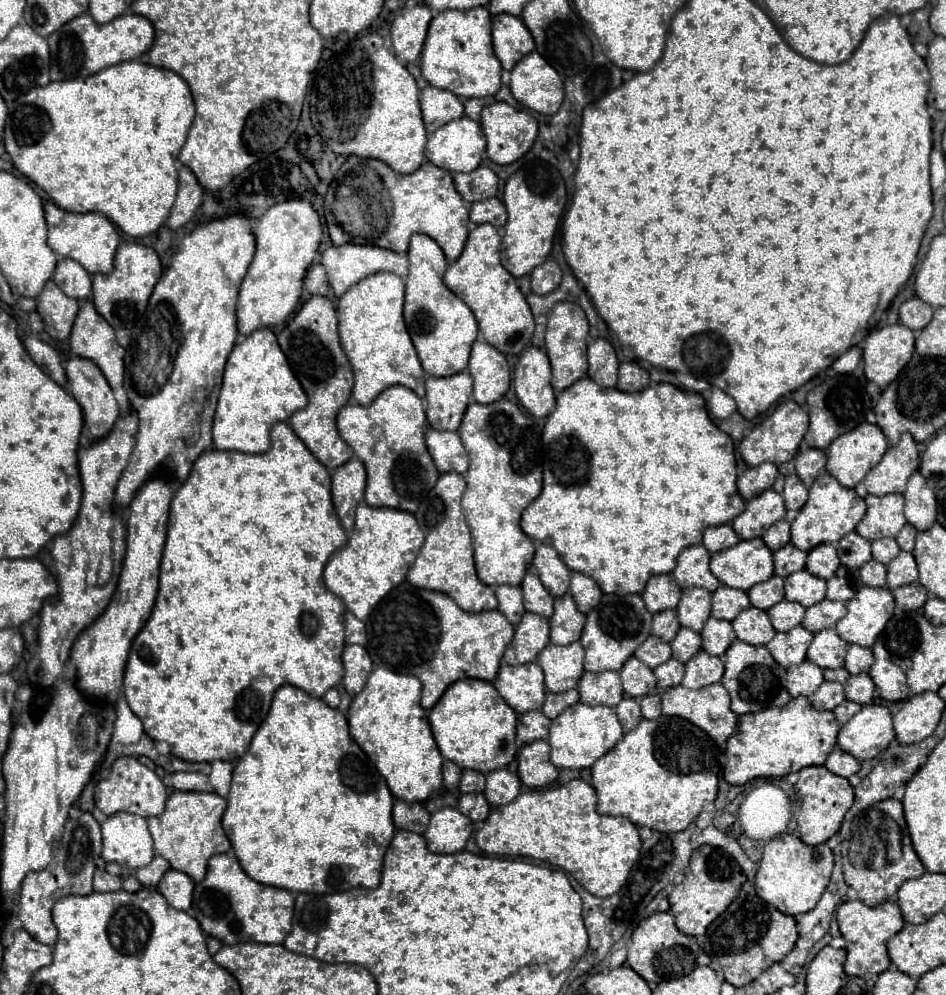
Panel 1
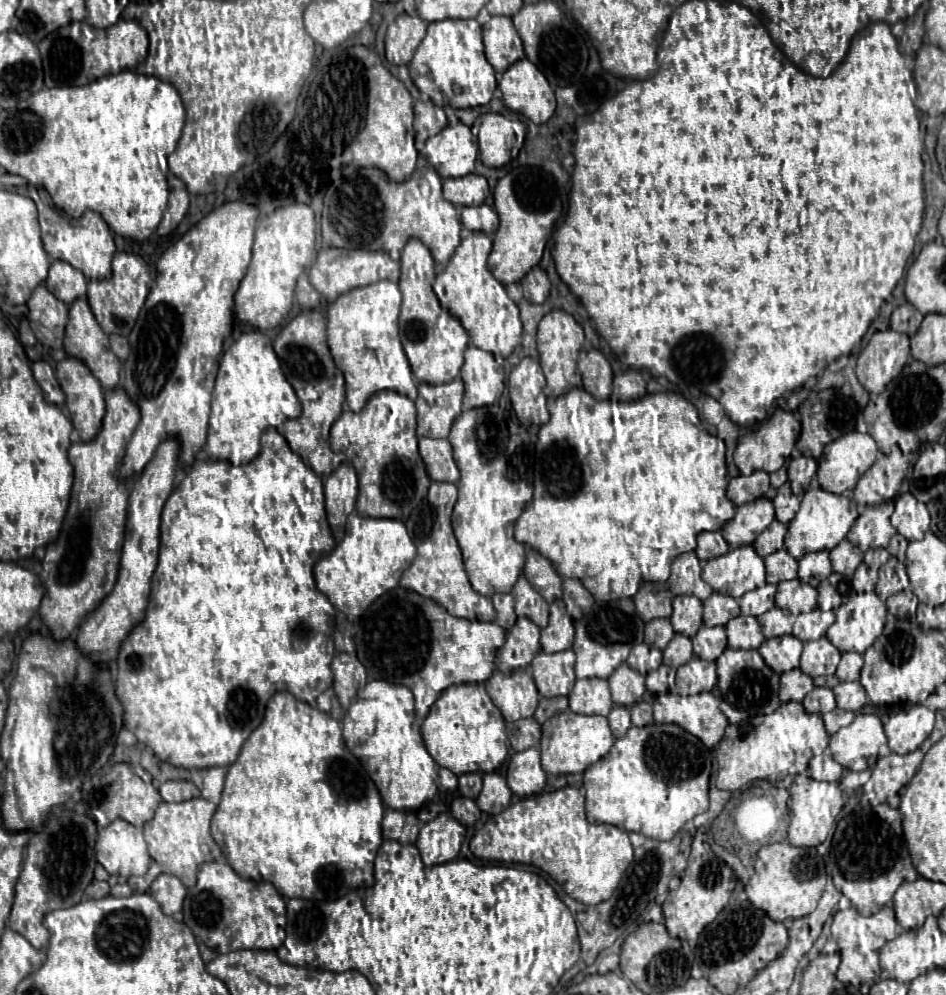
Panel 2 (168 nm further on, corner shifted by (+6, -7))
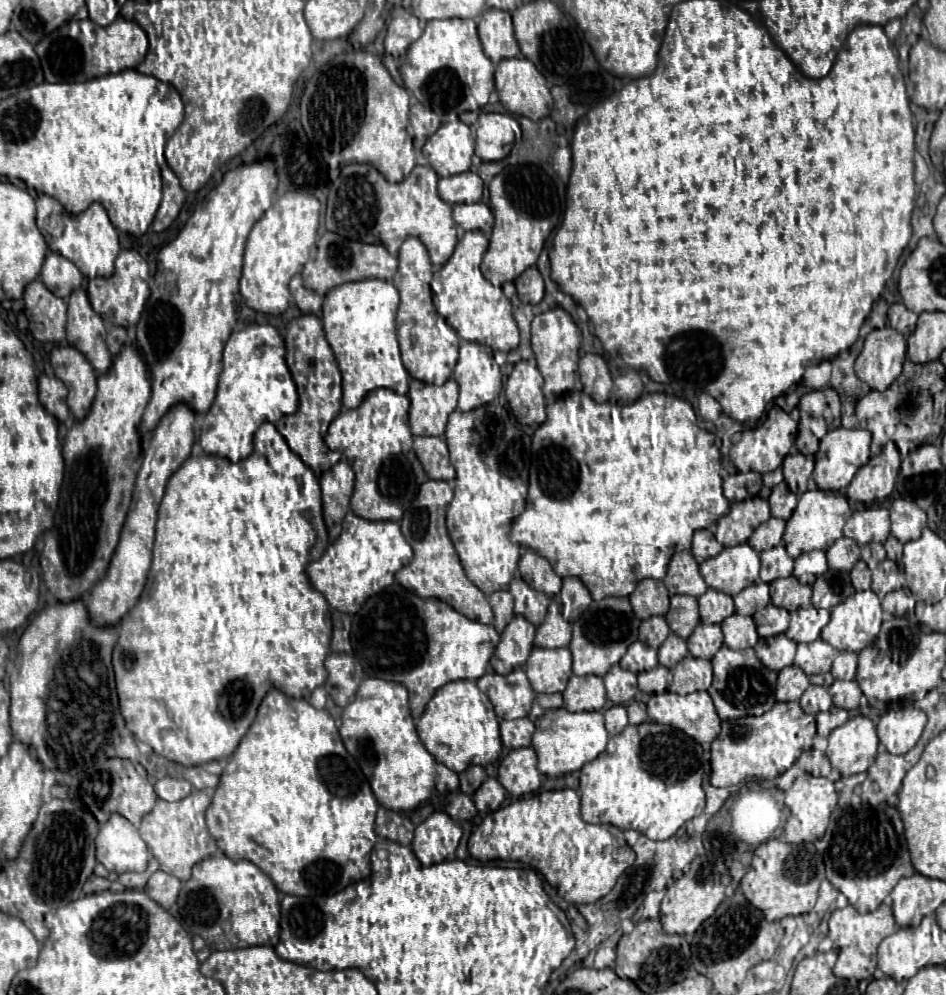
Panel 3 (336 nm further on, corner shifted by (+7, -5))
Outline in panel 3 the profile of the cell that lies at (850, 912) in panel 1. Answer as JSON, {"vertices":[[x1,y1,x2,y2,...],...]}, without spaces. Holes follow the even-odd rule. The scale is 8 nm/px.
{"vertices":[[852,905,844,909,836,909,830,915,830,939,838,945,838,961,834,965,834,975,840,979,870,979,874,969,876,969,876,949,886,939,896,931,896,921,892,915,892,909,888,905,880,905,876,911,860,915]]}

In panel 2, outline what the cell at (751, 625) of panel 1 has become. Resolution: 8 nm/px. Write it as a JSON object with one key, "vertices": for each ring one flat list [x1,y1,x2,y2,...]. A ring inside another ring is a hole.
{"vertices":[[739,615,725,625,725,631,729,647,733,649,759,649,759,645,765,641,761,625,755,617]]}

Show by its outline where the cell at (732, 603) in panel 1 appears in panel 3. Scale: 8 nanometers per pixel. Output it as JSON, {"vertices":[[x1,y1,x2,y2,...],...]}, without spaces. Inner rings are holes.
{"vertices":[[708,589,702,597,698,597,698,605,702,623,722,623,726,617,736,613,732,597,716,589]]}

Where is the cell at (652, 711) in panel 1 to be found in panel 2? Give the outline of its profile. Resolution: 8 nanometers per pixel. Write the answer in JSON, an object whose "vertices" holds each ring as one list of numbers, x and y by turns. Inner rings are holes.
{"vertices":[[645,701,633,703,629,707,629,711,631,711,631,723,637,725,637,727,653,723,653,713,651,713,651,705,649,703,645,703]]}

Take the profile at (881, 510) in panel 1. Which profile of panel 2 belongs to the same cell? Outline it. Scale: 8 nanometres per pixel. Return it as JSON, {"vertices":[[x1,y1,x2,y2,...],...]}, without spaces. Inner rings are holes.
{"vertices":[[893,503,863,507,847,539,861,551,867,551,871,547,887,547,889,539,895,535,893,525,889,523,891,513,893,513]]}

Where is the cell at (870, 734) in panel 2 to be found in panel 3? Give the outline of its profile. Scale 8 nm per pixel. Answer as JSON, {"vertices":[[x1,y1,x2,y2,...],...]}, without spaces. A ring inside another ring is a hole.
{"vertices":[[864,715,848,718,848,721,832,731,828,737,826,755,842,777,864,773,876,759,878,735,872,719]]}

